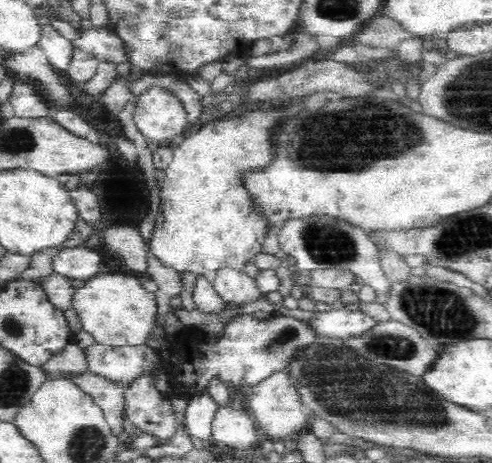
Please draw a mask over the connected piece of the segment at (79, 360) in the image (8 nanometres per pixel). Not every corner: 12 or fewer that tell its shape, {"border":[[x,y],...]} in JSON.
{"border":[[75,342],[39,368],[48,380],[75,381],[92,373]]}

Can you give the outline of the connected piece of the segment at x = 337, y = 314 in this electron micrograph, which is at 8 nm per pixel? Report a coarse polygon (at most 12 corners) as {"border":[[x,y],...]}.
{"border":[[344,306],[318,312],[310,323],[318,337],[342,342],[382,320]]}

